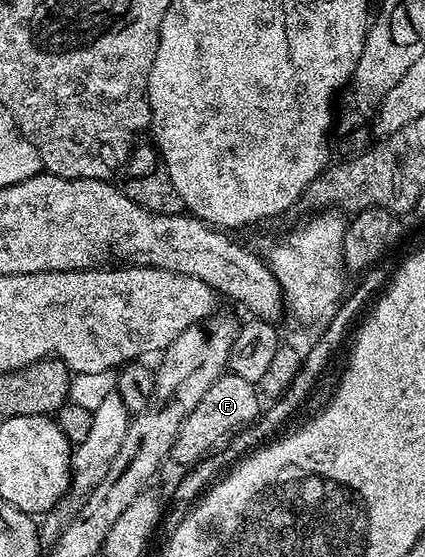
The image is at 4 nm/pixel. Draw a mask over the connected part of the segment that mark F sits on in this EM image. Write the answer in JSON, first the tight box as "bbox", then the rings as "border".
{"bbox":[170,372,261,467],"border":[[[224,372],[223,376],[215,380],[213,387],[205,391],[205,399],[201,399],[201,403],[193,407],[185,423],[181,423],[171,448],[170,460],[185,465],[184,467],[192,467],[210,458],[214,449],[222,450],[230,443],[235,433],[241,432],[259,417],[259,401],[261,402],[260,394],[252,382],[241,379],[241,375],[236,373]]]}

